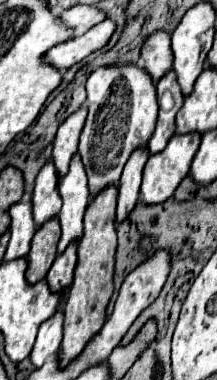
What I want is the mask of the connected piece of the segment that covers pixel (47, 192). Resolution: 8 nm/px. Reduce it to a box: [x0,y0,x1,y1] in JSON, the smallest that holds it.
[33,160,61,226]

